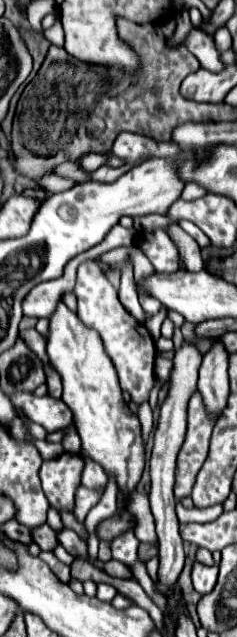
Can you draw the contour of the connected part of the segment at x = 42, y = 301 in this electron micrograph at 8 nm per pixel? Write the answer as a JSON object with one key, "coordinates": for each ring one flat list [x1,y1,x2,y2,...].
{"coordinates":[[98,245,78,257,74,257,66,269,64,269,64,275,60,279,54,279,54,281,46,281,46,283,40,283,36,285,28,297,24,297,24,315,26,317,50,317,52,311,56,309,56,305,62,301,62,293,64,291,72,291,74,289,74,281,76,281,76,267,84,261,84,259,92,259,96,255,100,255,102,251,108,251,106,245]]}

